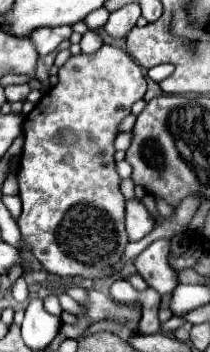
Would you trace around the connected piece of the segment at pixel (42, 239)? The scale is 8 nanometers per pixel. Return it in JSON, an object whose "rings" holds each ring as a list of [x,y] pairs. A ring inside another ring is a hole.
{"rings":[[[102,45],[94,55],[70,57],[58,71],[58,85],[52,87],[34,111],[24,121],[24,151],[20,157],[20,169],[16,173],[22,199],[22,215],[18,227],[22,239],[30,247],[32,255],[42,263],[48,273],[58,277],[84,277],[106,279],[114,267],[122,261],[128,235],[124,229],[124,203],[120,193],[120,175],[114,167],[114,139],[118,135],[120,121],[130,115],[130,107],[144,97],[146,79],[140,65],[124,51],[112,45]]]}

